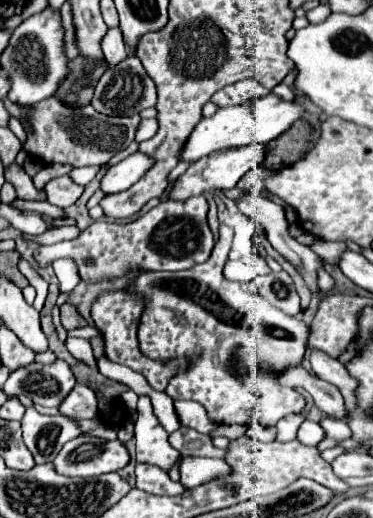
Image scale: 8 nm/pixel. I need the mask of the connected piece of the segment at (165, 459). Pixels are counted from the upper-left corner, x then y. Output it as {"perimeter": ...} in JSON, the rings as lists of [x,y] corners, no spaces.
{"perimeter":[[[139,397],[137,412],[138,418],[134,422],[136,463],[156,465],[168,473],[180,459],[180,453],[174,447],[170,447],[168,433],[152,413],[148,397]]]}

